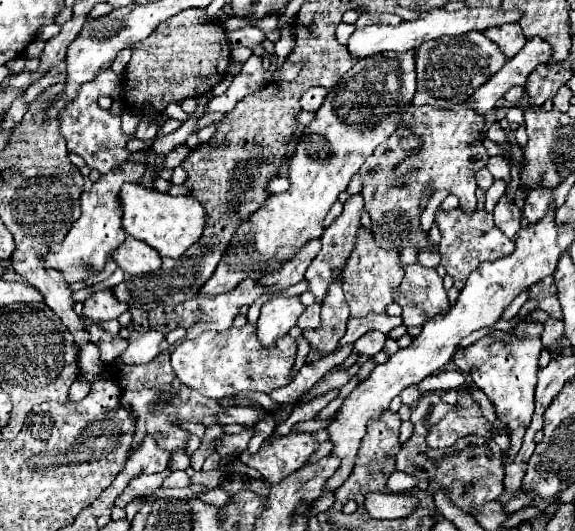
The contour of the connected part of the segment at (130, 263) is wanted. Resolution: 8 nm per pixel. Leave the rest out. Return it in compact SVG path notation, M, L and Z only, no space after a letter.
M127 237L119 249L113 251L115 263L131 275L151 273L161 267L161 255L155 249L149 249L143 241L137 241L135 237Z

